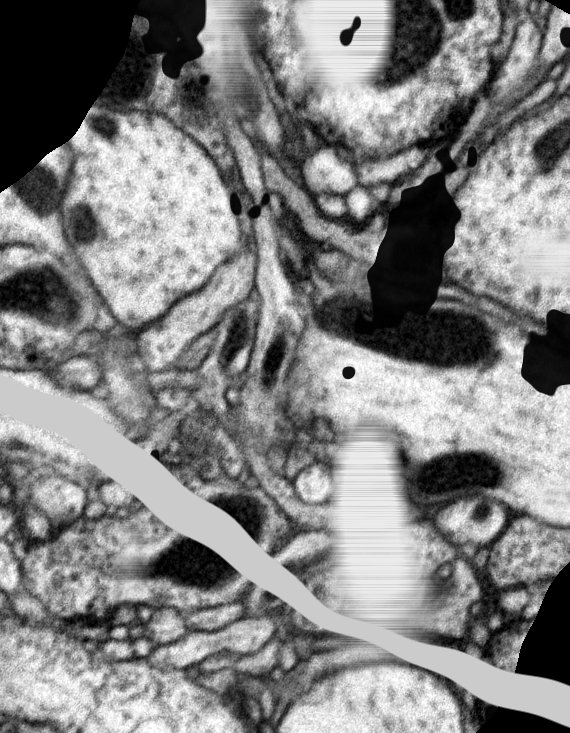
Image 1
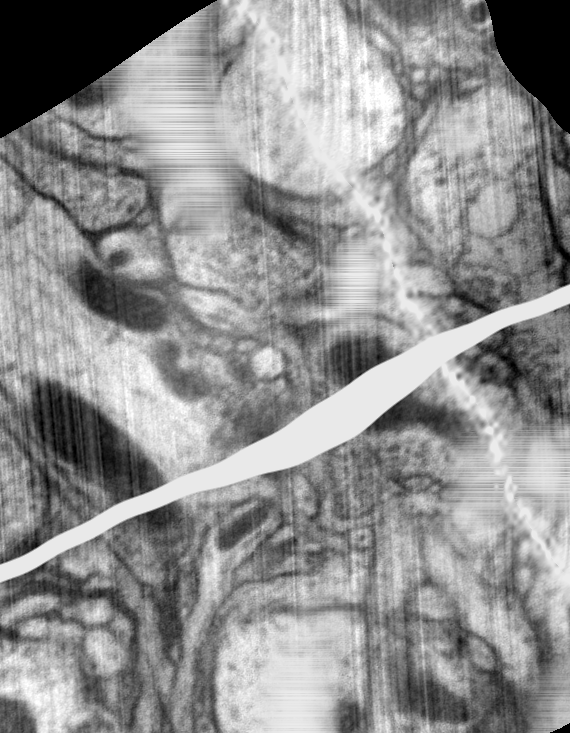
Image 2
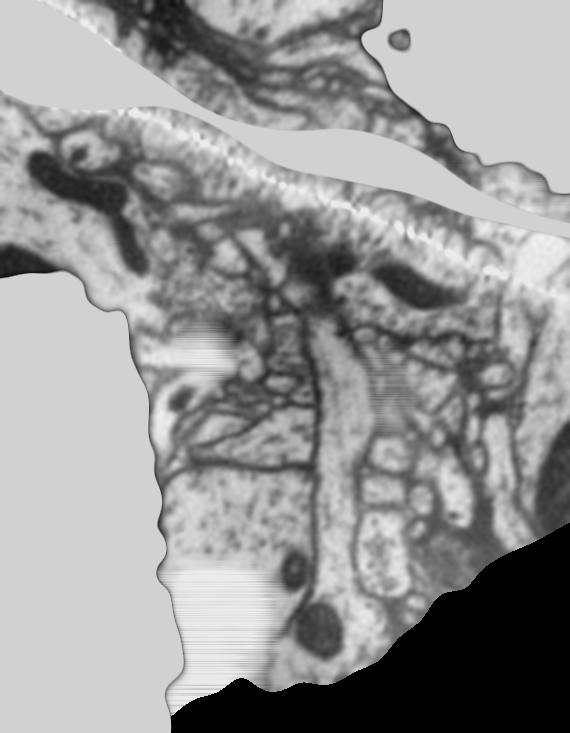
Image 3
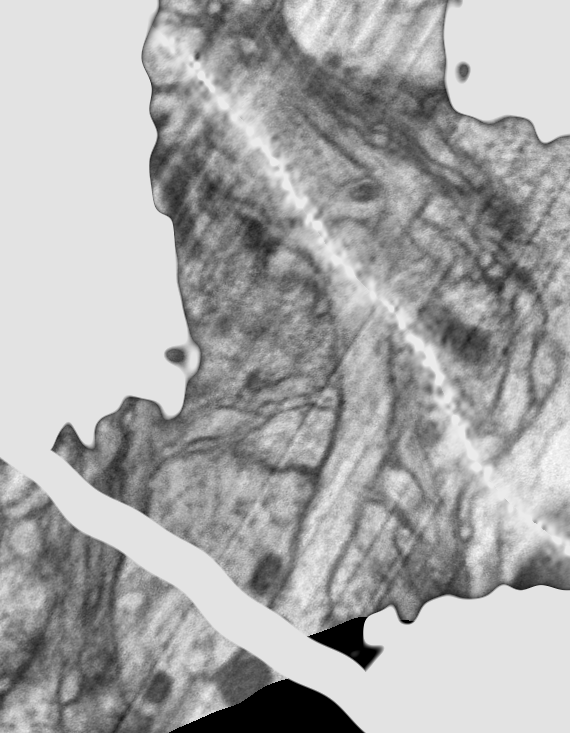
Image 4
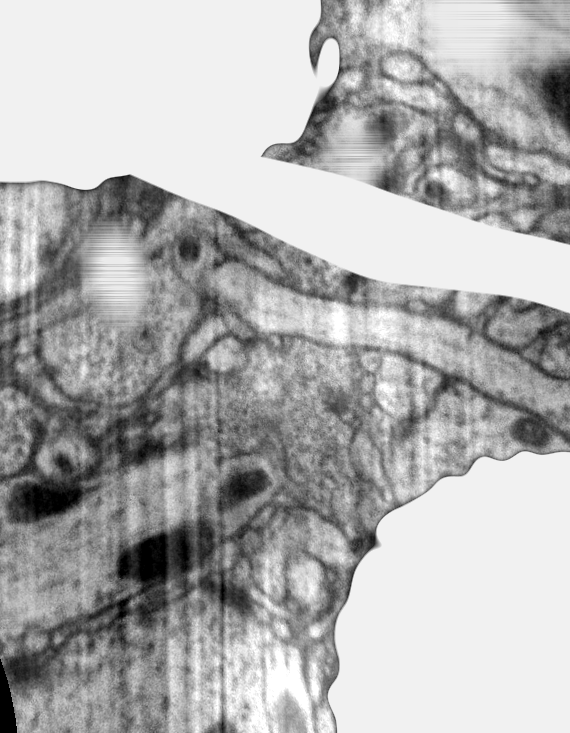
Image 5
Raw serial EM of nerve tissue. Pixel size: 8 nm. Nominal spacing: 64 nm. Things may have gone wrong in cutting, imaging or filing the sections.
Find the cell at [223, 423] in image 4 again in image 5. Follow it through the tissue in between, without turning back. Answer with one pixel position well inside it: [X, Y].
[370, 466]

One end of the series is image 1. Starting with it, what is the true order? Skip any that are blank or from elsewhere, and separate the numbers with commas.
1, 2, 3, 4, 5

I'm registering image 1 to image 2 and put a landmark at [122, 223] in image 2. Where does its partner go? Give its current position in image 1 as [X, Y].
[497, 540]

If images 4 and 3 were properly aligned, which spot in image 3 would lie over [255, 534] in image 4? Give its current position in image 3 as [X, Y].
[270, 530]

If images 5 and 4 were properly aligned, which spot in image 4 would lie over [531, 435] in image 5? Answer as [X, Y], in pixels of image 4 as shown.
[262, 572]

